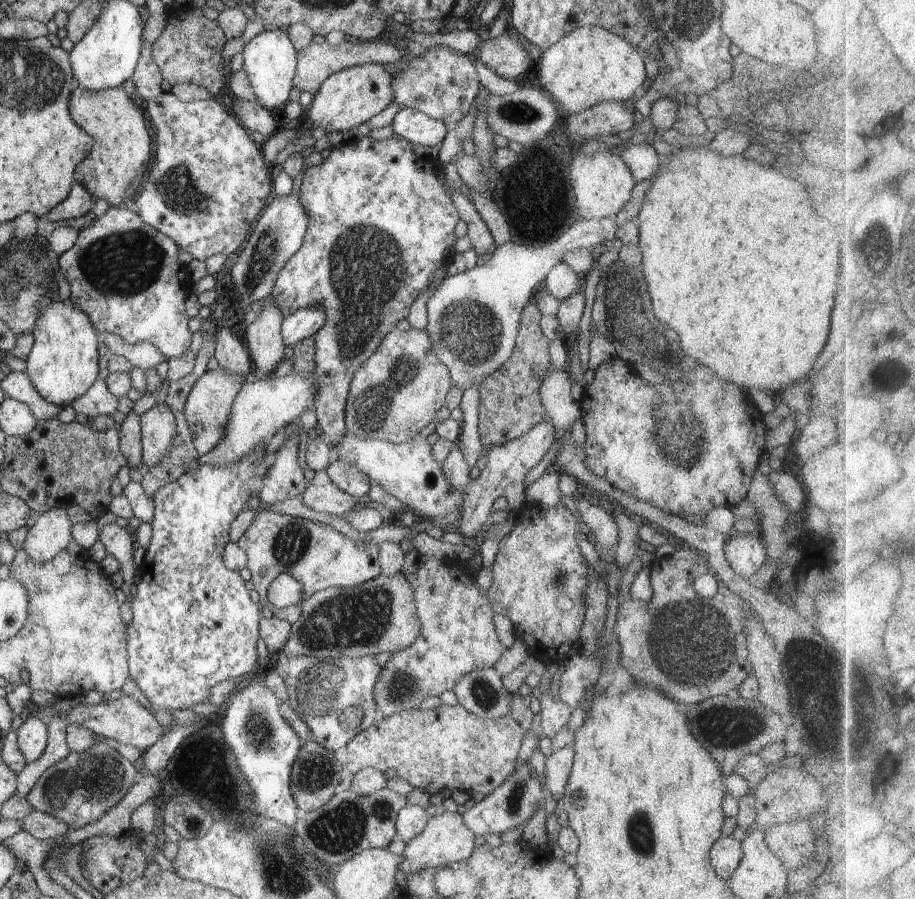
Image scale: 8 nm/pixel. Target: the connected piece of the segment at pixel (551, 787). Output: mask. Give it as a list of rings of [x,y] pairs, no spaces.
[[[574,745],[553,751],[545,758],[542,785],[546,786],[548,794],[558,801],[563,798],[574,760]]]

